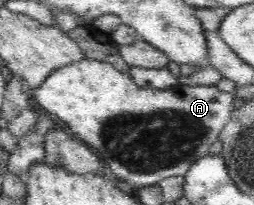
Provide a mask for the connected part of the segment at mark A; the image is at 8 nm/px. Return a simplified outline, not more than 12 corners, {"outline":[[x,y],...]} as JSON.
{"outline":[[84,59],[33,90],[107,173],[186,176],[234,109]]}

